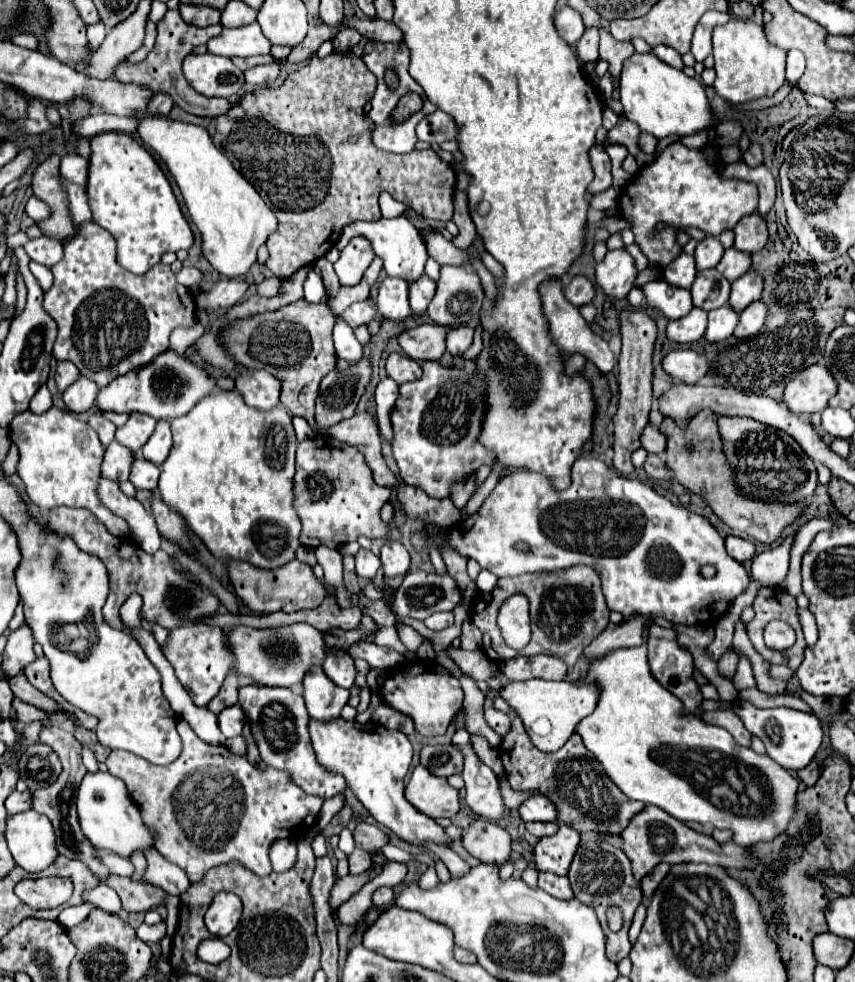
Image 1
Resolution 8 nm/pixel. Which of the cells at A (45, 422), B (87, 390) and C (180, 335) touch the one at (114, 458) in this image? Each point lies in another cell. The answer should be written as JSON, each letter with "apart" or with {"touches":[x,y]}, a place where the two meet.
{"A":{"touches":[102,460]},"B":"apart","C":"apart"}

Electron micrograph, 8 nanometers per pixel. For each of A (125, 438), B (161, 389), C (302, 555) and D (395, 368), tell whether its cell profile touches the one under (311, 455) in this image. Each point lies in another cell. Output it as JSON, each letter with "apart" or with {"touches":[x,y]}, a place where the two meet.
{"A":"apart","B":"apart","C":{"touches":[307,547]},"D":"apart"}

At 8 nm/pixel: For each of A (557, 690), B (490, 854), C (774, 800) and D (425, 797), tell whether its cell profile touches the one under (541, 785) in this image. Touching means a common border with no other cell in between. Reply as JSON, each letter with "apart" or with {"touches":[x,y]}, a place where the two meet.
{"A":{"touches":[532,742]},"B":"apart","C":{"touches":[605,773]},"D":"apart"}

